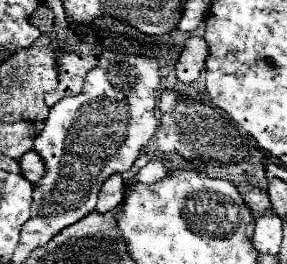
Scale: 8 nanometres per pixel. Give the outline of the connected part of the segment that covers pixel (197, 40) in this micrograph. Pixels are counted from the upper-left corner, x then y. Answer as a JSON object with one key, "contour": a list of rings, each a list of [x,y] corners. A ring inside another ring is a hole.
{"contour":[[[190,35],[184,43],[180,59],[176,63],[176,75],[182,83],[192,83],[200,71],[204,69],[208,57],[208,45],[204,43],[202,35]]]}

